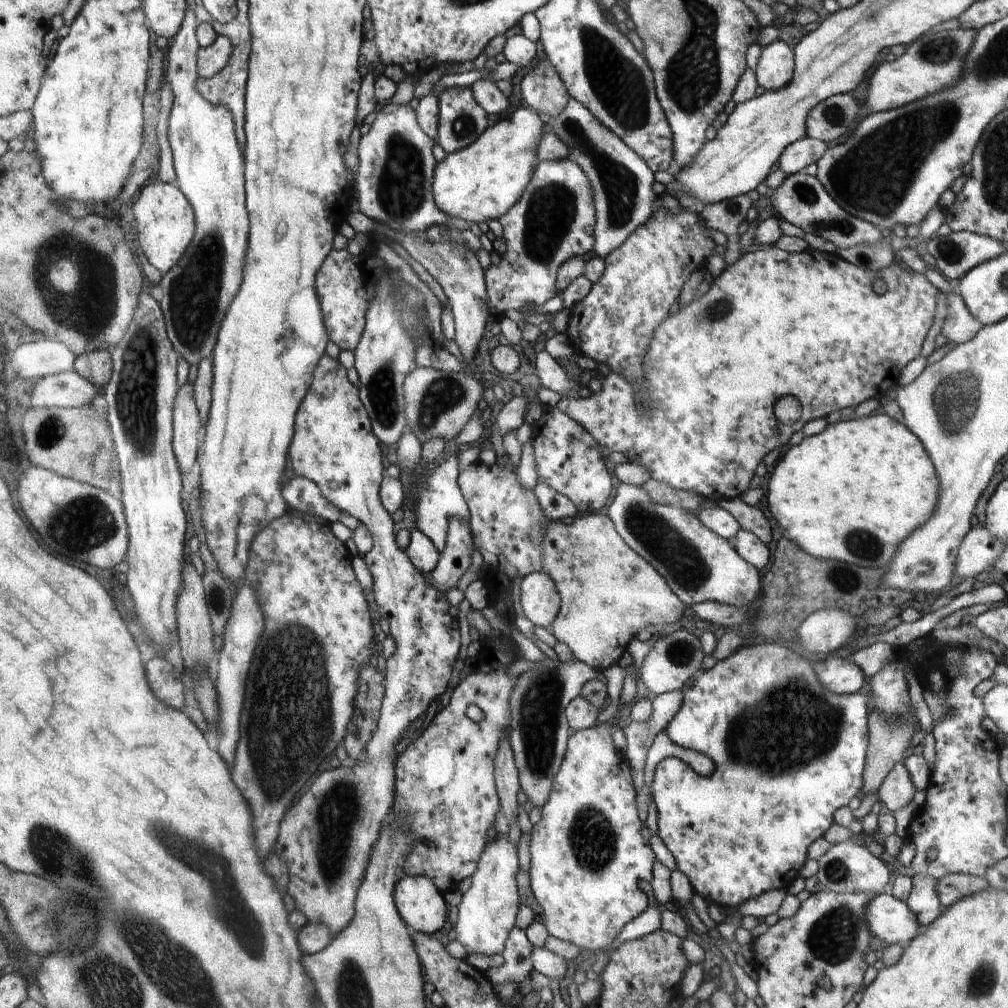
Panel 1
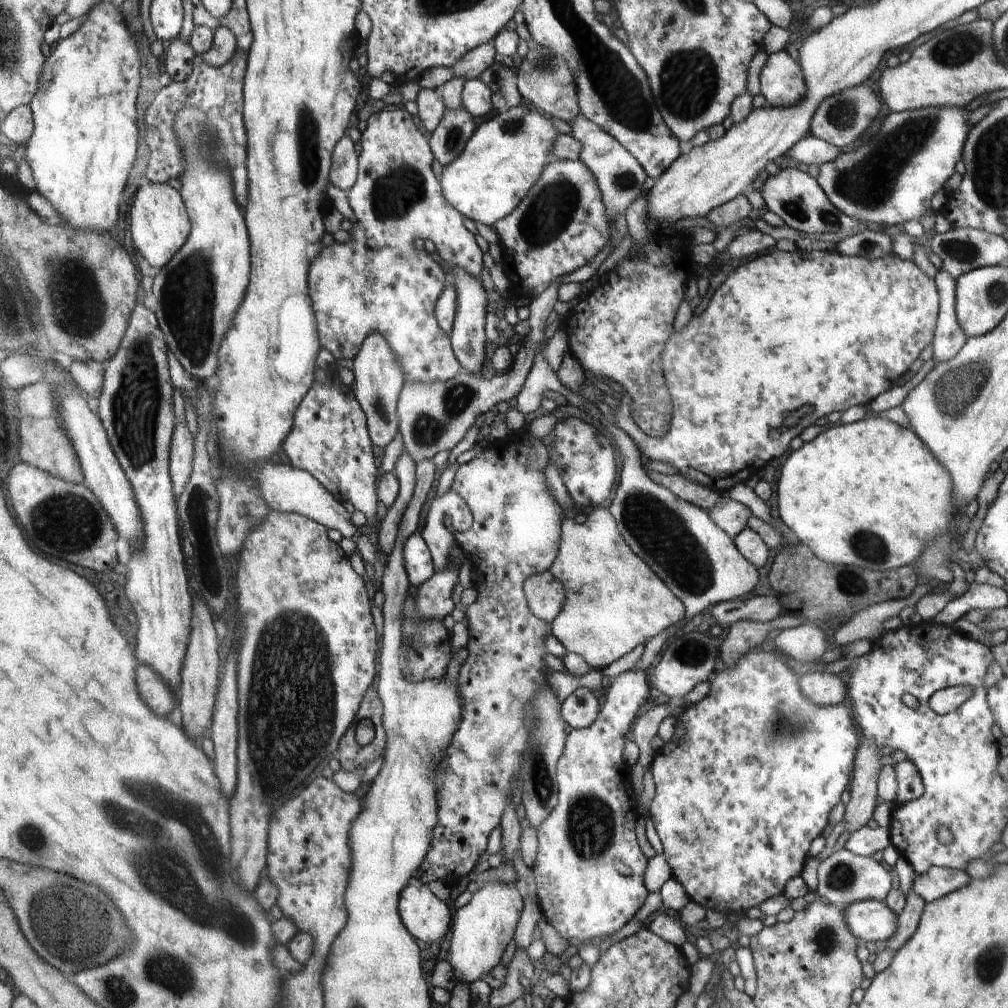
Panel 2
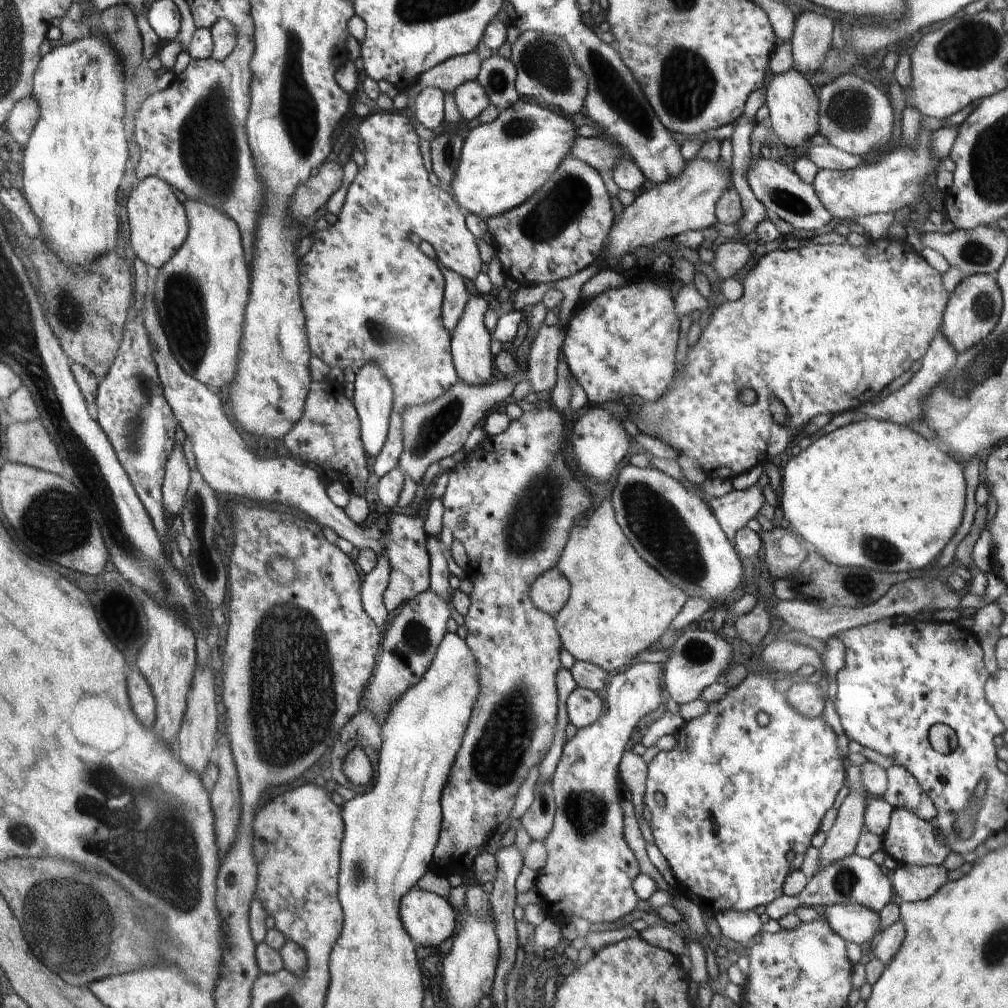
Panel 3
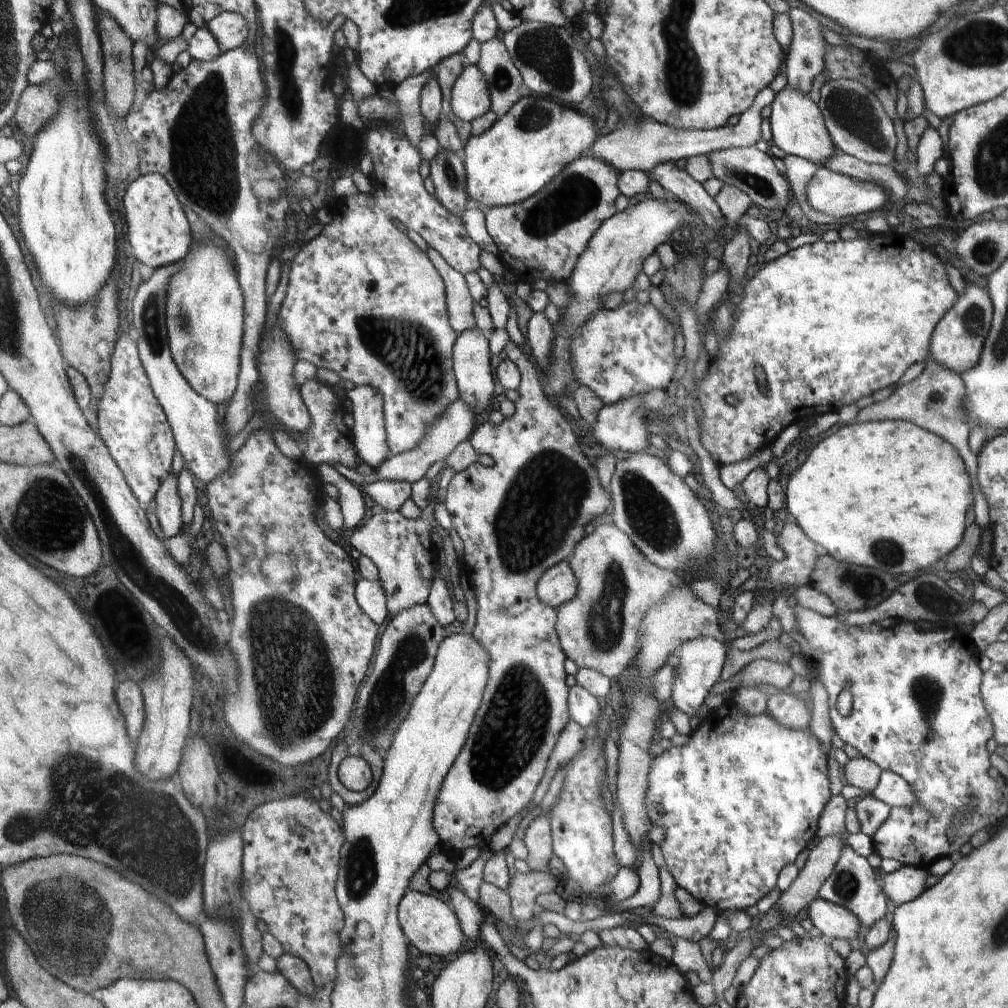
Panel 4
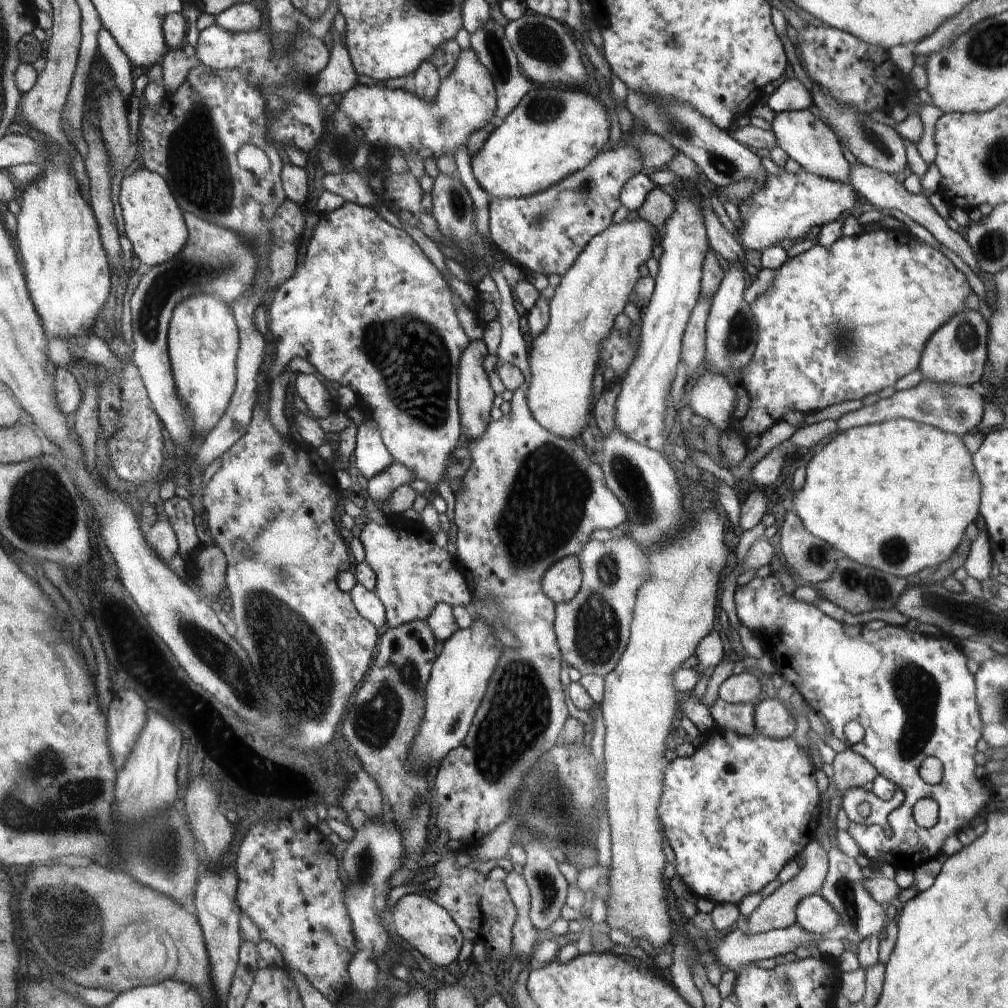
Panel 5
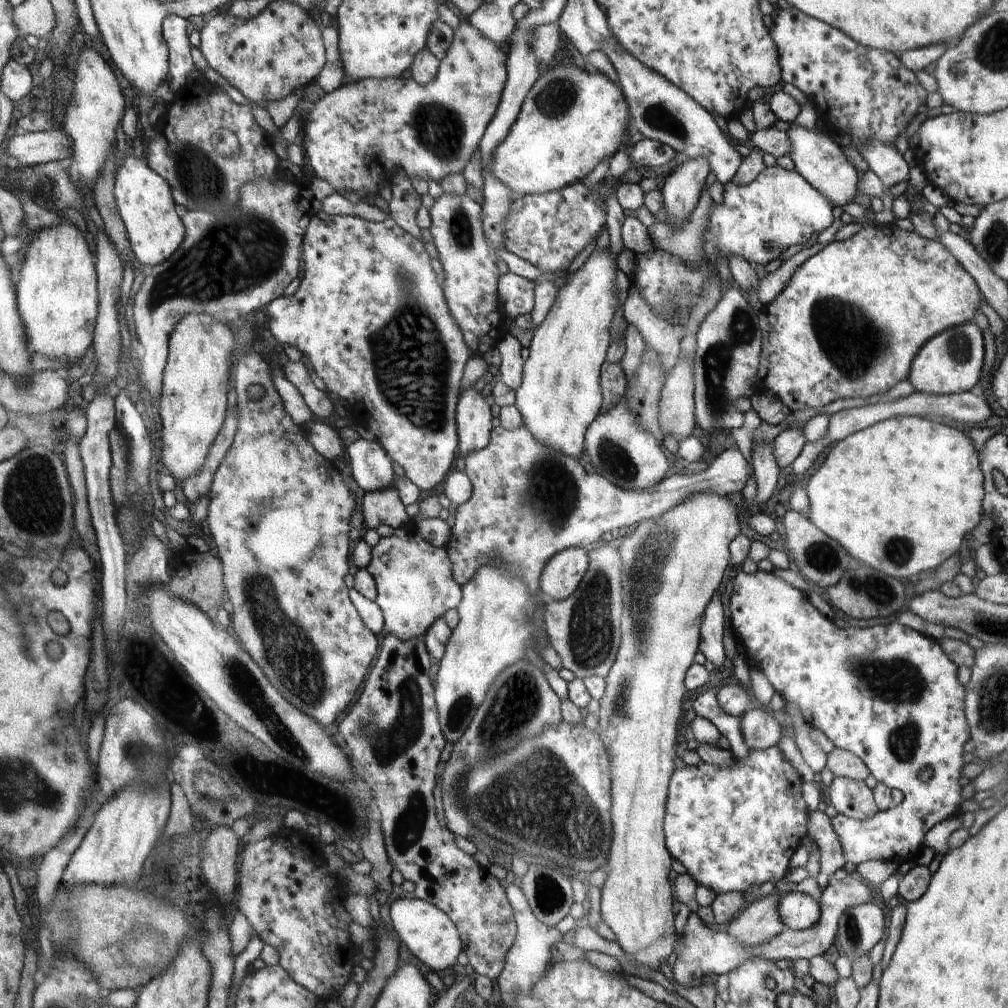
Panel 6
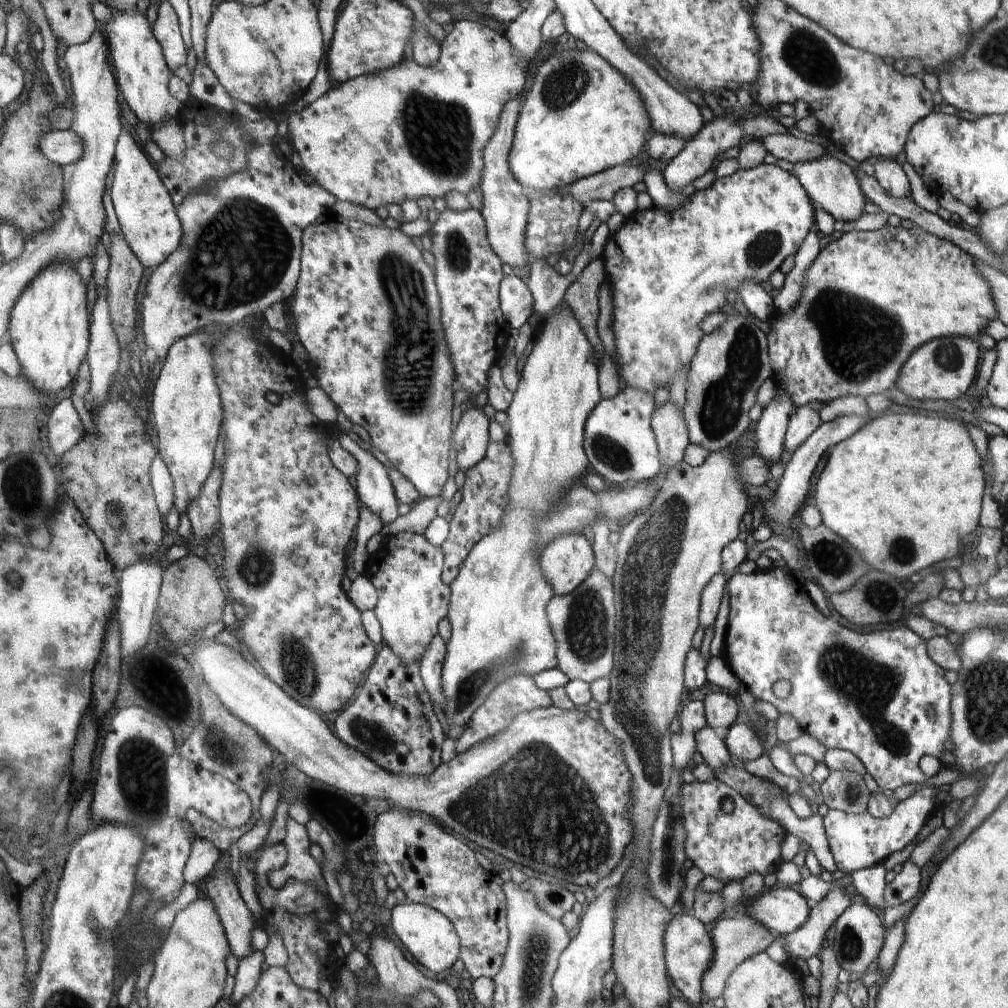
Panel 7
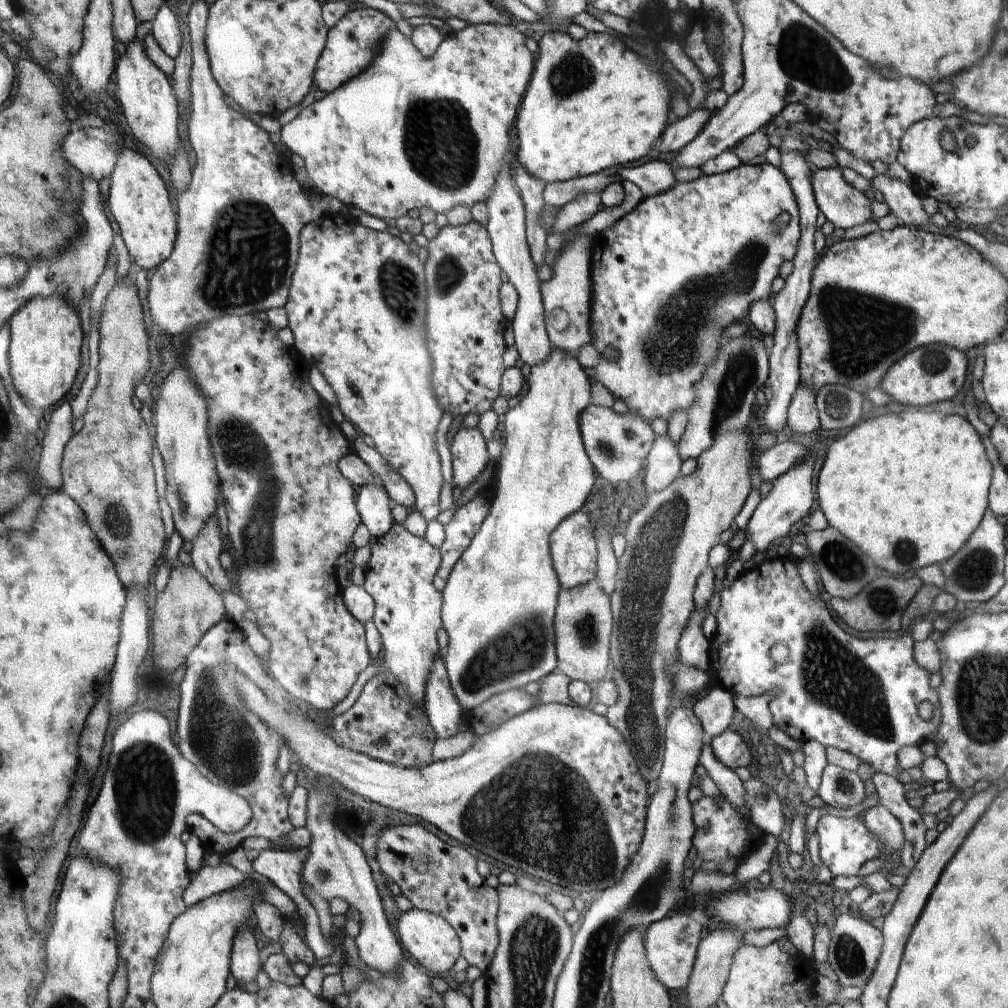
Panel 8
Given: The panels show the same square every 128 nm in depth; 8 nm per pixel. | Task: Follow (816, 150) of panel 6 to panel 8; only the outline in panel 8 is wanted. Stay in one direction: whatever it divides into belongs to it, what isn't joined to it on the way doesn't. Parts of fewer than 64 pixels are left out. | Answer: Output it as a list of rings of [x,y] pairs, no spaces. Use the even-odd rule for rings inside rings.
[[[812,168],[811,186],[819,211],[835,228],[846,230],[872,219],[870,200],[844,179],[842,169]]]

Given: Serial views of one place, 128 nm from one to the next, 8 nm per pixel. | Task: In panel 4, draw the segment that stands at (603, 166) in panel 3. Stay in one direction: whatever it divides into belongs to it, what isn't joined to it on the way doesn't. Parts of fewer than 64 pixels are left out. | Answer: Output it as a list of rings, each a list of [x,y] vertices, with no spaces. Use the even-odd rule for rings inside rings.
[[[770,89],[760,92],[755,98],[751,108],[741,115],[736,126],[724,126],[718,129],[680,129],[673,128],[652,118],[644,120],[638,127],[617,127],[608,135],[601,138],[591,146],[590,157],[615,167],[616,171],[637,169],[641,172],[651,172],[658,164],[664,162],[676,163],[682,158],[690,159],[695,155],[712,155],[714,152],[733,148],[755,146],[761,138],[761,110],[770,105],[775,98],[775,93]]]

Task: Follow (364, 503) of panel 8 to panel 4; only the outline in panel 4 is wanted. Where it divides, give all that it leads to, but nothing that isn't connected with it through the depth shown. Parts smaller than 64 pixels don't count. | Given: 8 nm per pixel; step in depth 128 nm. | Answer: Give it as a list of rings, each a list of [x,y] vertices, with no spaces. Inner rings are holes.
[[[358,385],[347,395],[353,405],[356,453],[375,471],[389,454],[381,393],[374,386]]]

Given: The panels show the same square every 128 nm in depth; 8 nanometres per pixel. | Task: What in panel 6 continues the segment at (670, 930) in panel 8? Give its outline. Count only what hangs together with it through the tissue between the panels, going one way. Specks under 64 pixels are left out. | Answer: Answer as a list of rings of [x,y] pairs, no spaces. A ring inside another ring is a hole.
[[[850,875],[846,876],[842,881],[831,877],[828,887],[822,892],[818,901],[822,917],[817,926],[804,931],[786,927],[783,932],[774,936],[769,942],[755,947],[744,945],[728,932],[707,928],[699,916],[692,912],[687,921],[683,944],[680,945],[681,950],[677,951],[676,966],[672,966],[674,978],[683,987],[690,987],[696,986],[695,982],[700,982],[706,974],[718,976],[728,974],[732,970],[739,969],[740,966],[743,966],[751,959],[758,958],[766,959],[769,962],[777,962],[779,960],[795,961],[797,958],[806,958],[806,960],[810,961],[813,957],[826,953],[830,946],[833,945],[838,934],[839,918],[848,908],[870,903],[872,894],[874,894],[873,886],[864,880],[854,880]]]

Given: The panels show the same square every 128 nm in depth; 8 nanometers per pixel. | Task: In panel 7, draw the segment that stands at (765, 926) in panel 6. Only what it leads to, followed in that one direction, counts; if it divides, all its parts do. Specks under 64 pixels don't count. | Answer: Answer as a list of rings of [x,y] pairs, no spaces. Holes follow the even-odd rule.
[[[740,909],[734,917],[719,918],[710,934],[714,943],[714,957],[711,966],[704,973],[702,982],[703,993],[710,1000],[722,997],[728,976],[750,956],[765,952],[776,938],[776,934],[758,923],[748,910]]]

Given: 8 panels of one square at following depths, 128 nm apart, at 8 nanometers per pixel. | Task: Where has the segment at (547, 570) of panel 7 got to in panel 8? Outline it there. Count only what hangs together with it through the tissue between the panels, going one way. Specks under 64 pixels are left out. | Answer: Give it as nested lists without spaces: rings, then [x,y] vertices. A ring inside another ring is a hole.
[[[582,510],[566,518],[549,537],[550,555],[556,577],[562,589],[572,589],[596,580],[598,570],[598,546],[592,530],[592,518]]]

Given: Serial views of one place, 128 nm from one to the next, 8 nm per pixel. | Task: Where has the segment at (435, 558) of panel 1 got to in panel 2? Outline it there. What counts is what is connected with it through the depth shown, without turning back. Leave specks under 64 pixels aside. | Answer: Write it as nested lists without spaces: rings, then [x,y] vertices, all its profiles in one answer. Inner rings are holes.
[[[416,531],[404,540],[404,546],[402,546],[404,570],[406,570],[406,576],[408,576],[408,582],[410,582],[413,591],[420,585],[426,584],[435,574],[431,550],[428,550],[427,541],[422,540],[422,537]]]

